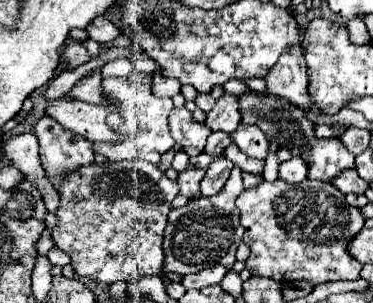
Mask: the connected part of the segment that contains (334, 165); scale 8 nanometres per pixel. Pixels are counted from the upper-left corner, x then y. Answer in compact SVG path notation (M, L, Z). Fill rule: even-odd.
M247 93L241 95L241 113L243 113L243 125L257 125L269 139L277 137L281 147L289 149L293 155L303 157L309 161L309 179L321 179L321 181L331 181L345 169L355 169L355 155L347 151L347 147L335 139L317 139L315 137L315 125L305 117L303 111L297 107L285 103L283 99L277 99L275 95L267 93Z

